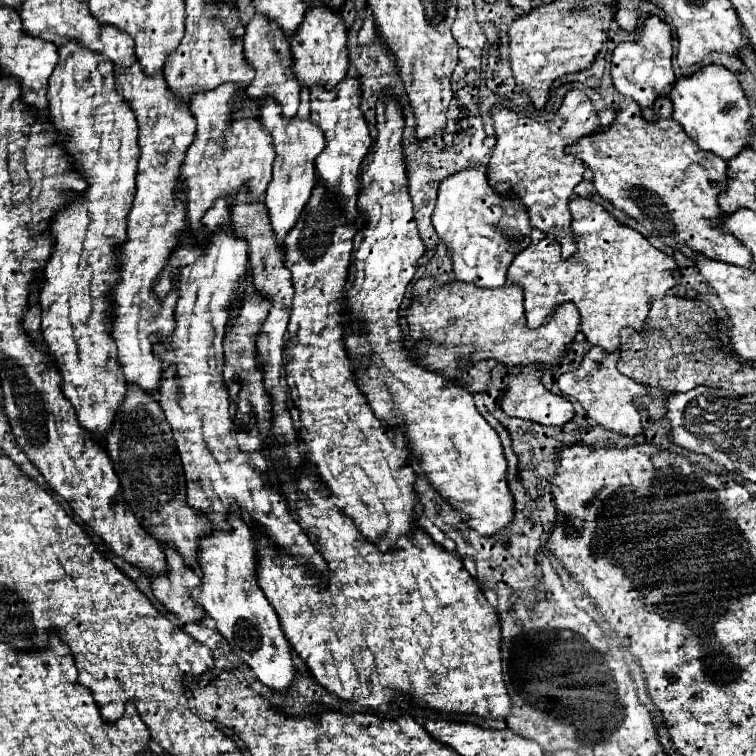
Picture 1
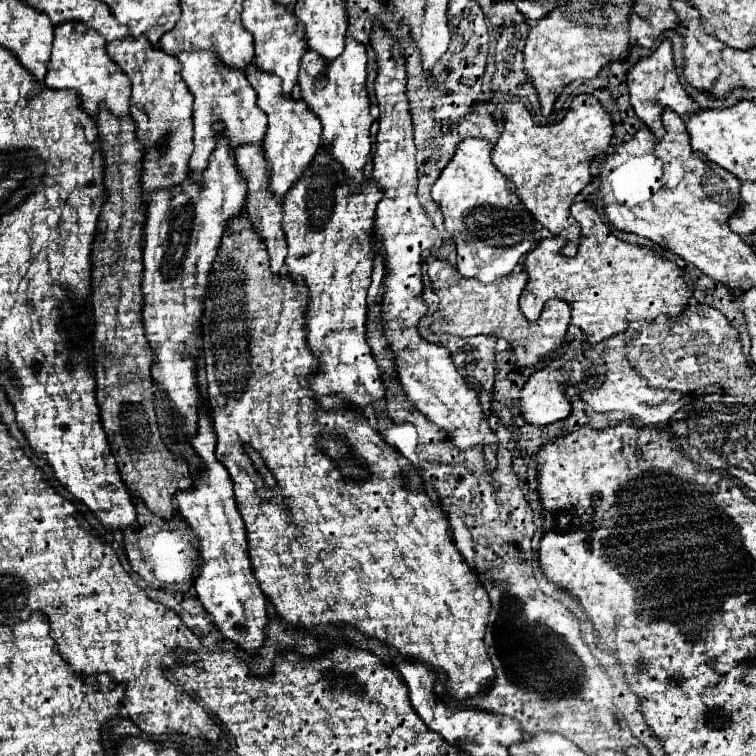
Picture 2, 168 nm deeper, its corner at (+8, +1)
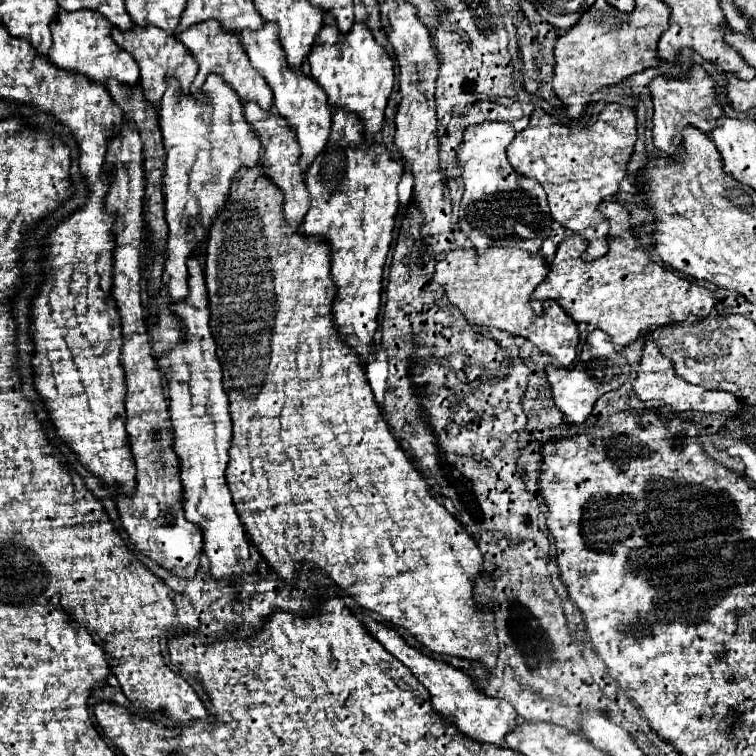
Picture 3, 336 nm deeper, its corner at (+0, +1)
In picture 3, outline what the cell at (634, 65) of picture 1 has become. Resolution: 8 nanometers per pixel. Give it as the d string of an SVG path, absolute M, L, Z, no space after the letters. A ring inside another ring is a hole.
M693 66L685 80L679 78L665 78L659 76L651 82L651 94L655 104L655 116L653 116L653 142L659 150L673 156L675 150L683 144L681 132L687 126L695 126L701 132L711 132L719 118L723 116L721 102L717 102L717 82L709 78L709 74L701 66Z

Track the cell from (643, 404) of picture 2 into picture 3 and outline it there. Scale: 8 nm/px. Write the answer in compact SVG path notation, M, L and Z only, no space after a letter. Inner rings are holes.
M647 338L643 348L643 360L639 366L639 376L633 382L633 390L641 400L659 400L663 402L671 412L731 412L737 414L743 408L743 402L725 390L709 390L703 386L693 386L681 376L675 374L673 362L665 358L659 348Z

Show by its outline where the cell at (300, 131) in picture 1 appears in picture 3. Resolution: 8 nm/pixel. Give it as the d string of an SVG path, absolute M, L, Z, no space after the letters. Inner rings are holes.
M265 22L261 30L243 30L239 38L241 38L243 48L247 50L251 66L257 68L265 76L267 84L271 86L273 96L275 96L275 108L289 122L289 126L297 132L297 140L303 152L299 164L303 166L303 170L307 170L313 158L327 144L329 130L331 130L331 106L327 102L325 90L319 88L311 76L291 70L287 56L283 54L283 46L279 46L279 34L277 34L275 22Z

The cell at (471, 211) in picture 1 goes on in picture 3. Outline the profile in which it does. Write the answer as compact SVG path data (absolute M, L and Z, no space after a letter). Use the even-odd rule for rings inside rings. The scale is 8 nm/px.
M481 122L475 126L467 126L463 144L457 150L457 164L461 168L461 180L465 182L465 194L461 200L463 220L461 230L469 236L469 240L475 244L477 252L483 254L491 246L515 246L523 248L527 252L539 252L541 244L549 238L553 218L549 214L547 206L547 194L543 186L535 178L525 178L513 170L513 166L507 160L505 148L515 138L515 128L509 122Z

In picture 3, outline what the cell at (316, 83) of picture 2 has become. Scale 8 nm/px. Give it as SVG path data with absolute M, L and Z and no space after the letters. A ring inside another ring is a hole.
M327 14L323 28L319 30L319 36L315 38L313 48L309 52L309 64L311 76L327 92L329 104L333 108L347 108L365 122L365 140L361 148L369 148L381 130L383 112L395 84L393 60L389 58L387 50L375 42L367 24L355 22L353 28L347 34L343 34L337 30L335 18Z

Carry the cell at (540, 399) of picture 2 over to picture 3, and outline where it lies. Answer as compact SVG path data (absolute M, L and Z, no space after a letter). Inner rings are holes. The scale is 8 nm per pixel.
M615 350L613 354L603 354L603 356L591 356L589 362L583 362L583 364L575 364L571 368L571 372L565 372L561 370L561 376L559 376L559 368L551 368L551 378L549 378L549 384L553 388L553 400L557 404L557 408L565 414L565 418L573 424L583 424L587 420L587 416L591 414L595 402L611 392L611 390L617 390L631 374L631 366L629 362Z

